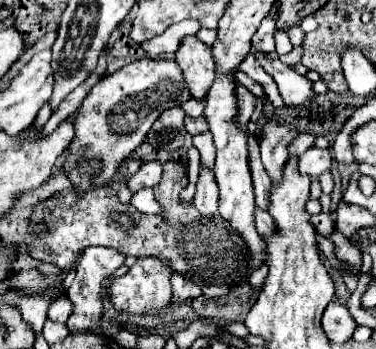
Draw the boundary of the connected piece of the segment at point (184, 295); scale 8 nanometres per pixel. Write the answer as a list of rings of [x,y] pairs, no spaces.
[[[179,273],[171,275],[171,285],[173,285],[173,303],[175,305],[193,301],[195,297],[201,295],[201,289],[195,283],[187,281],[185,277],[179,277]]]

